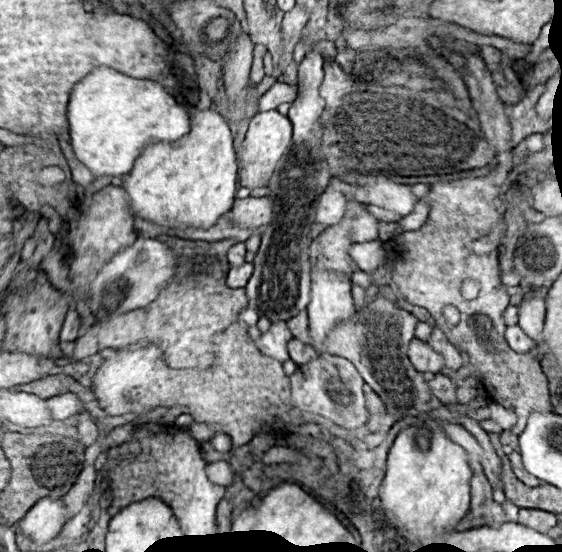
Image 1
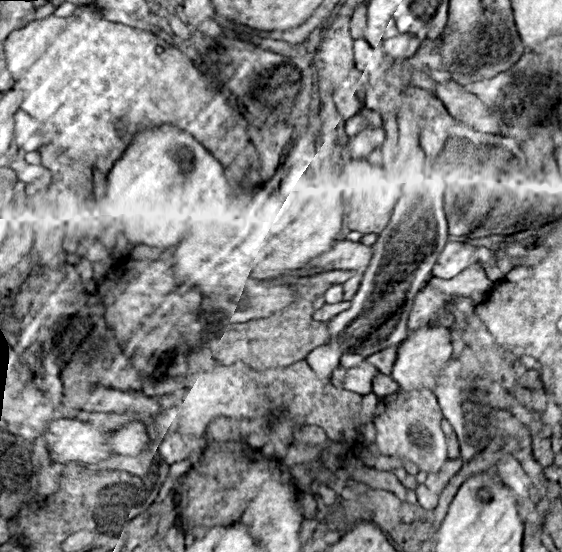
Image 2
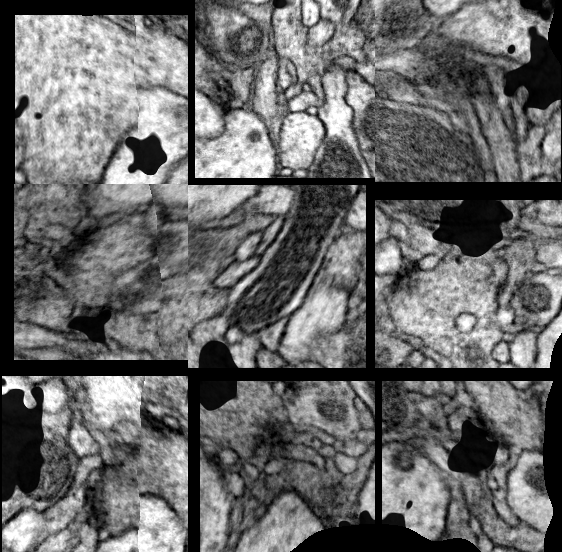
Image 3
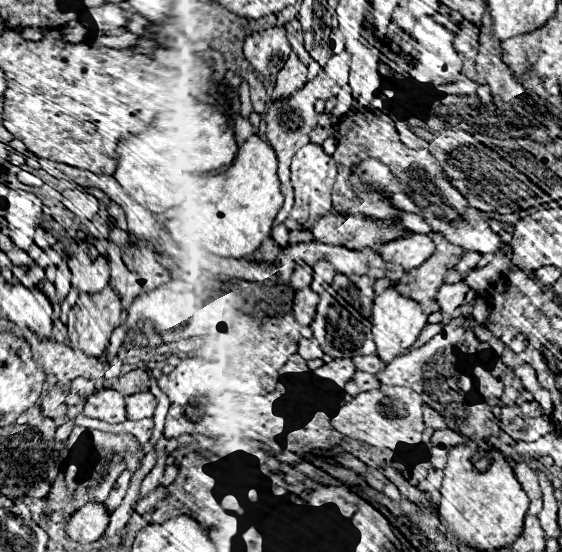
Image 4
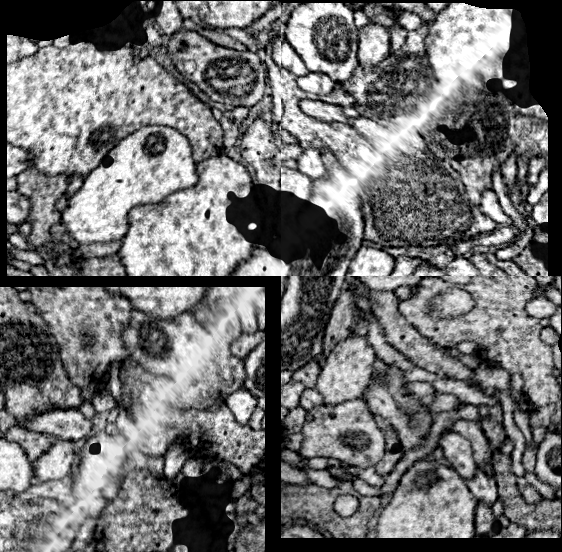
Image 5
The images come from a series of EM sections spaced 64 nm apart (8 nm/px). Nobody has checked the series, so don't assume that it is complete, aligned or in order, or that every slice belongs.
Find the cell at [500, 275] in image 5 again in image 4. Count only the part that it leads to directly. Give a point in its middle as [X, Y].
[517, 305]

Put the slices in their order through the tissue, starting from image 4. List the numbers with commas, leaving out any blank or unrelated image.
4, 1, 3, 2, 5

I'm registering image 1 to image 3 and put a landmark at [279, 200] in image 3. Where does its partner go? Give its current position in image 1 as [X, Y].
[251, 215]

